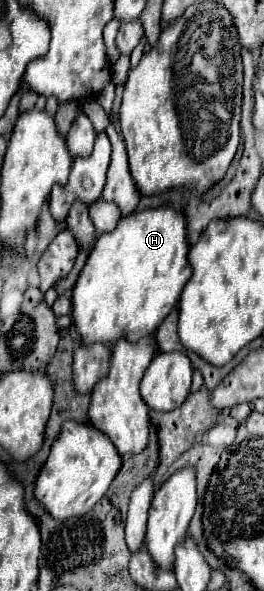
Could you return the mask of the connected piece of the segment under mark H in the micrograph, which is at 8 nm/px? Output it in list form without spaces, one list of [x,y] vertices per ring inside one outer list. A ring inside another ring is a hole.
[[[164,206],[164,208],[158,208],[158,210],[144,210],[144,212],[138,212],[138,214],[130,214],[130,216],[122,216],[122,220],[118,222],[118,226],[112,230],[112,232],[106,232],[102,234],[98,240],[96,240],[96,246],[92,248],[84,268],[80,270],[76,282],[74,282],[74,288],[72,288],[72,316],[74,316],[74,326],[76,330],[80,332],[82,336],[82,344],[116,344],[120,338],[126,338],[126,340],[132,340],[132,342],[138,342],[140,338],[148,336],[148,334],[154,334],[158,324],[170,314],[170,310],[176,306],[178,302],[178,296],[184,288],[184,284],[190,280],[192,276],[192,268],[188,264],[188,244],[186,244],[186,218],[180,210],[172,210],[170,206]]]

